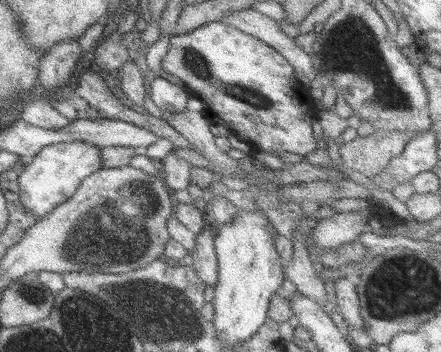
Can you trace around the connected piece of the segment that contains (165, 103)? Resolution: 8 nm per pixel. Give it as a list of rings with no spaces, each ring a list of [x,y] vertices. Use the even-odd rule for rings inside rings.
[[[155,77],[150,81],[149,98],[151,102],[160,110],[175,114],[186,110],[185,102],[190,95],[181,85],[175,85],[162,77]]]

